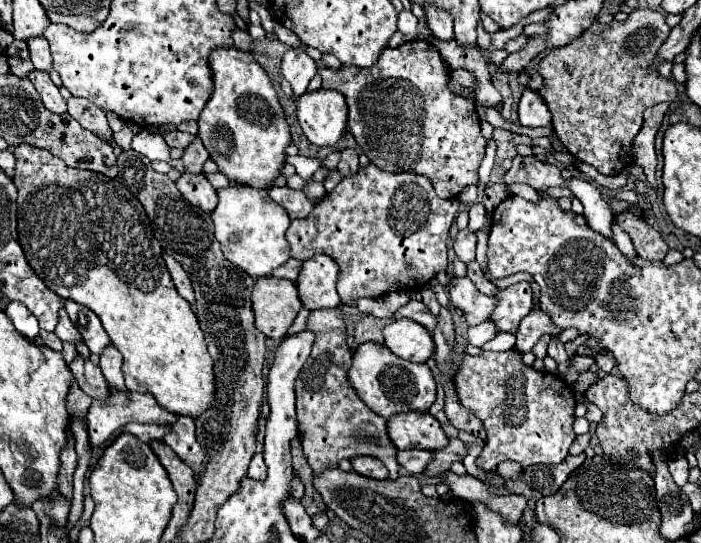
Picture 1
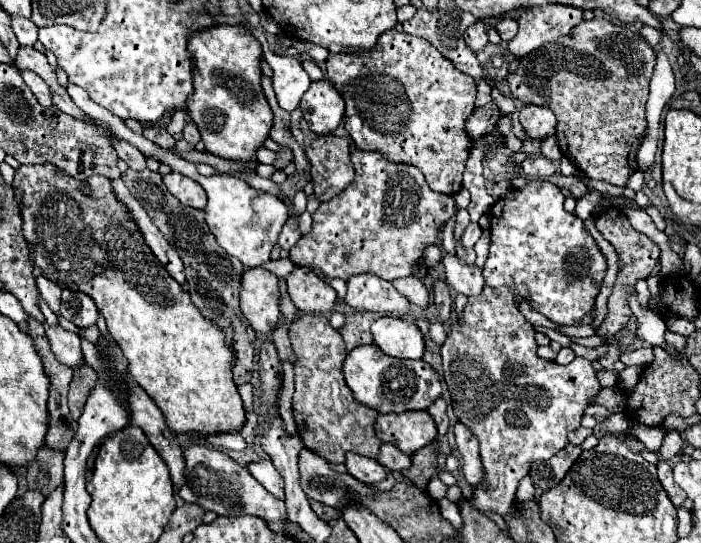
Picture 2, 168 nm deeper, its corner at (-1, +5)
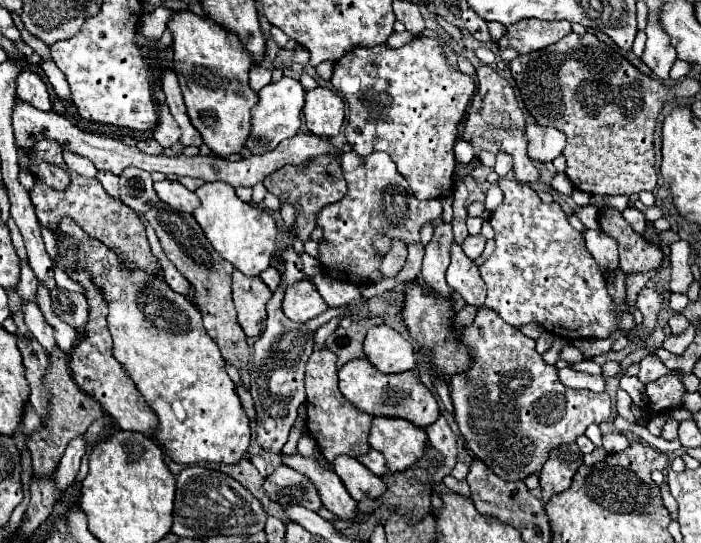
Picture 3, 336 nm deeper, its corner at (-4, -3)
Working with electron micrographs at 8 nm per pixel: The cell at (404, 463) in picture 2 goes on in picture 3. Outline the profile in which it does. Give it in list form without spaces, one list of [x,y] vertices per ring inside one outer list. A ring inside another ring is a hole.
[[[370,450],[368,454],[362,454],[358,456],[358,462],[362,462],[370,472],[374,472],[376,476],[384,476],[388,470],[384,466],[384,456],[378,454],[376,450]]]

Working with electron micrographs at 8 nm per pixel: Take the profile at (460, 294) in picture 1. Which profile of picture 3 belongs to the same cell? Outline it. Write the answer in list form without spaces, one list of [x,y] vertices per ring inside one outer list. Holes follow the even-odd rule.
[[[452,242],[452,258],[446,270],[446,282],[466,300],[466,304],[484,306],[486,286],[478,274],[478,266],[462,252],[460,244],[456,242]]]

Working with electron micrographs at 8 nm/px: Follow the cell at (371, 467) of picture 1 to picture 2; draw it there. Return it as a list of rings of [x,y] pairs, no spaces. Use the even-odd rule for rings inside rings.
[[[347,452],[345,466],[347,466],[349,474],[353,474],[357,480],[367,482],[367,484],[377,484],[377,482],[385,480],[385,476],[387,476],[385,468],[377,460],[371,460],[371,458],[355,454],[355,452]]]

